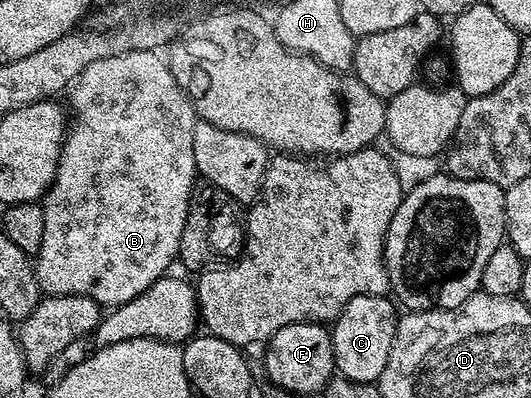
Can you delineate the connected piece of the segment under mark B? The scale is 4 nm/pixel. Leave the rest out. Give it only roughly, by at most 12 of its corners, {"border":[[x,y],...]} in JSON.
{"border":[[149,47],[91,63],[37,286],[116,307],[170,272],[199,118]]}

